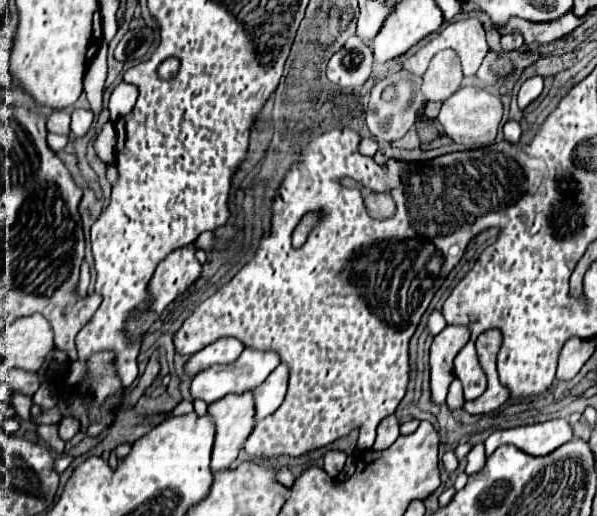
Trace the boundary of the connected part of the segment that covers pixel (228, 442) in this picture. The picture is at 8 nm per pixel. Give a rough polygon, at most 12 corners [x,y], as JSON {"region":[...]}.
{"region":[[252,391],[208,407],[212,471],[224,471],[252,433]]}

